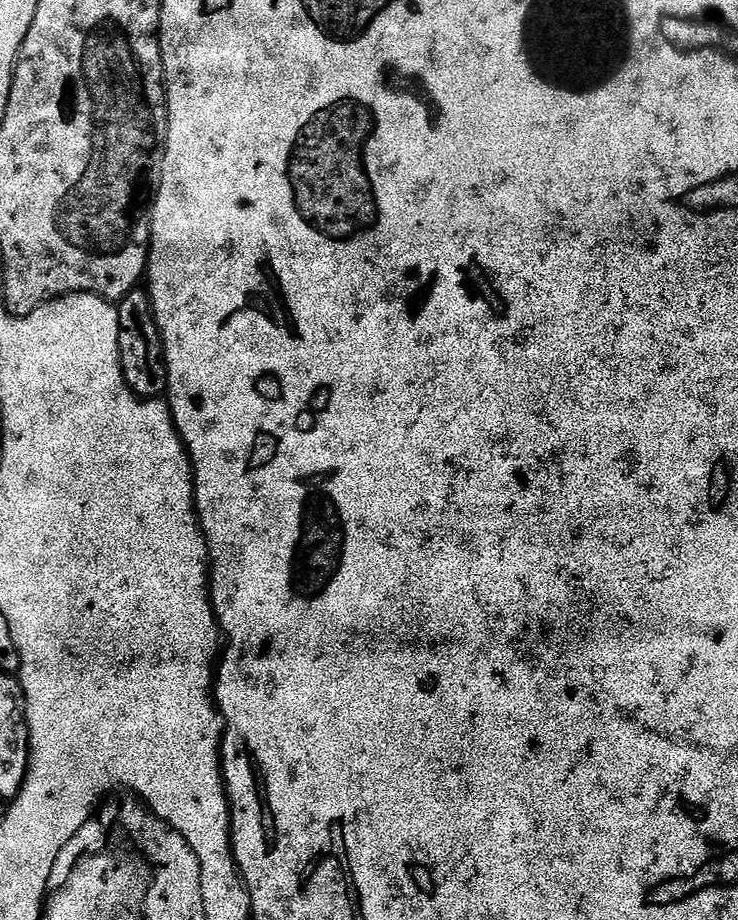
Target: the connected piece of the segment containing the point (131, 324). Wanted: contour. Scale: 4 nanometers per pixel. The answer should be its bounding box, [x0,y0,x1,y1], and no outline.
[119,291,168,400]

